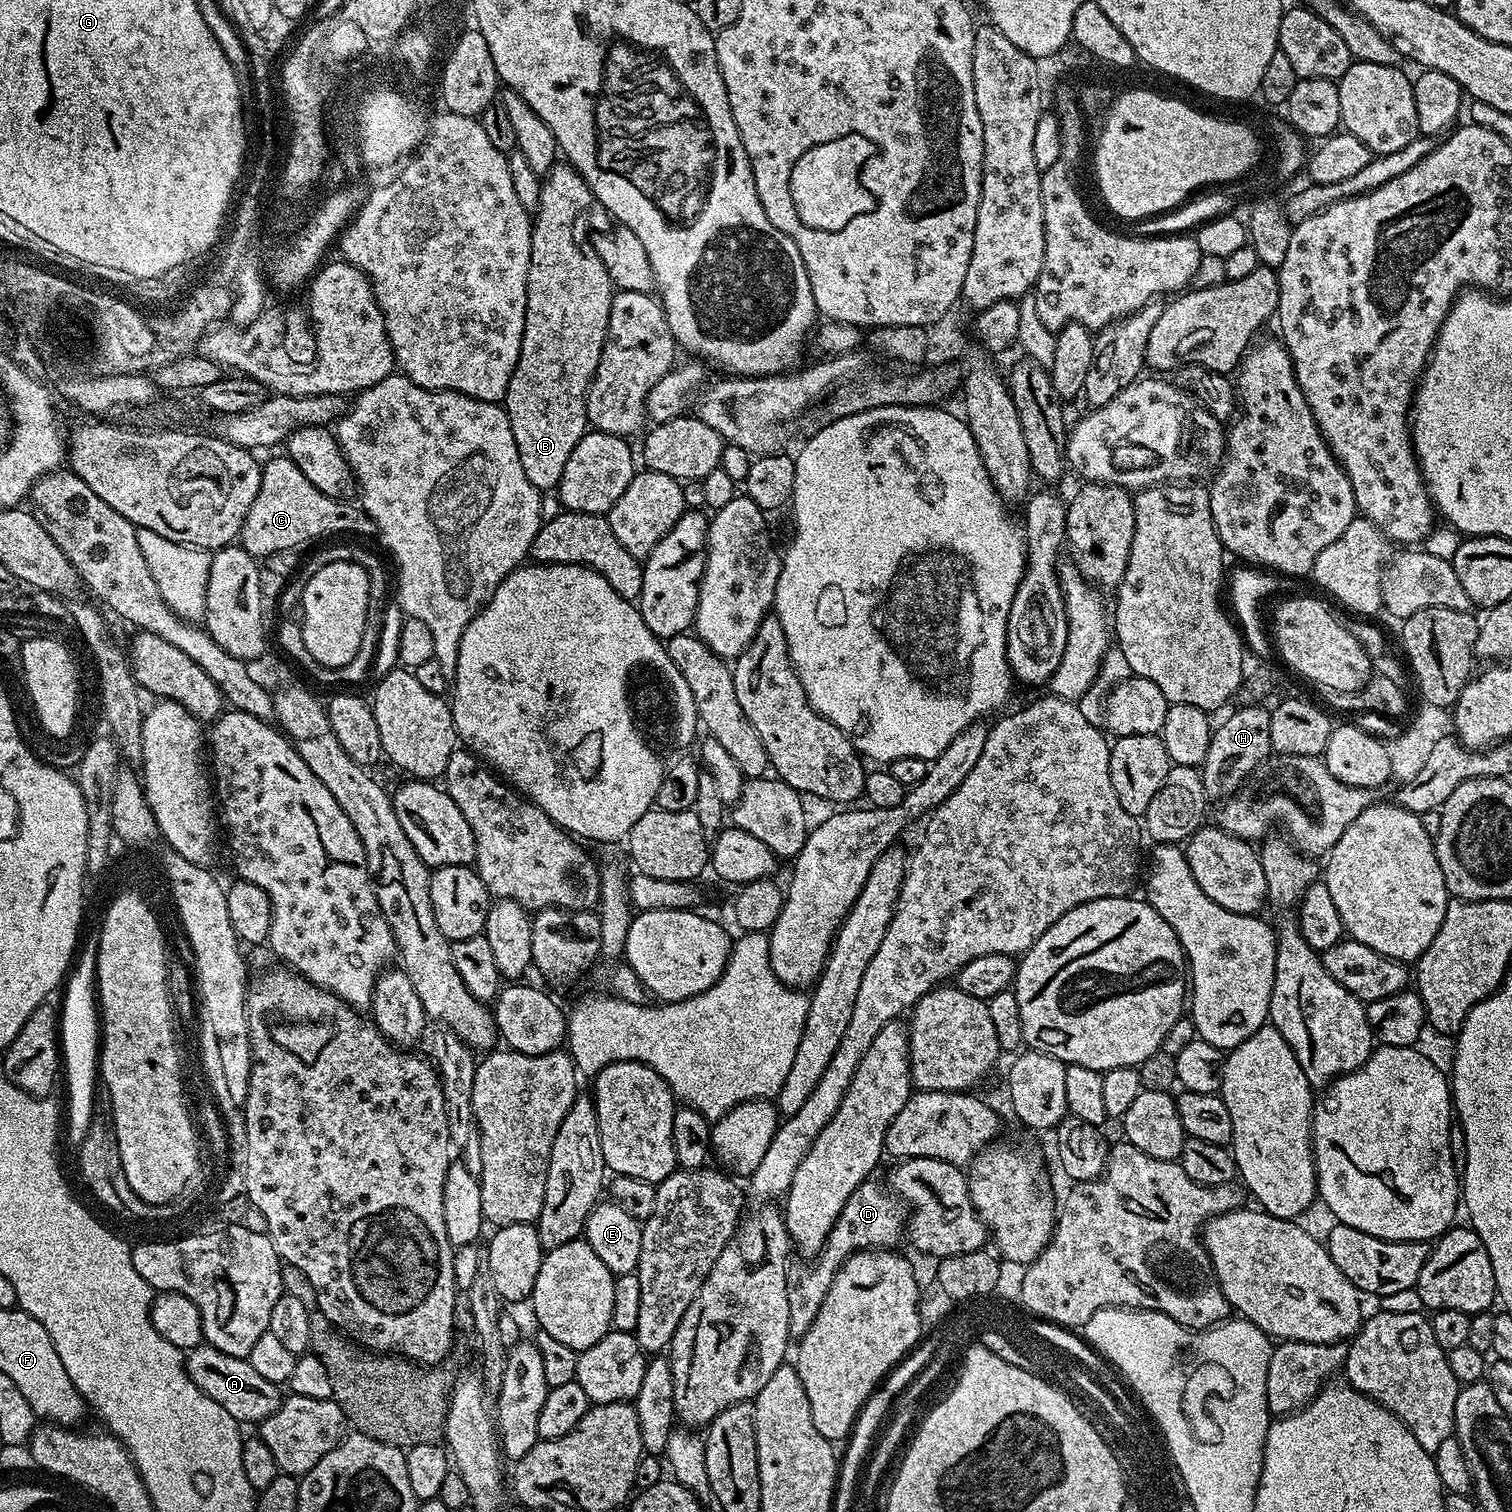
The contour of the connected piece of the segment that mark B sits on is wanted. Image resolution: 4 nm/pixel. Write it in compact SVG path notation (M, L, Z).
M558 162L548 175L543 177L540 185L540 202L536 207L534 219L532 220L532 245L530 246L530 270L526 274L526 326L522 330L522 350L518 354L518 362L514 366L514 374L510 374L510 386L506 386L506 394L502 401L502 407L508 411L510 418L510 430L514 430L514 442L518 446L518 458L522 458L522 470L526 470L526 478L535 488L547 490L555 489L562 478L562 470L569 460L574 446L584 437L585 432L589 431L590 425L586 414L586 402L588 401L588 387L592 385L592 378L598 370L598 362L602 358L604 343L608 341L608 327L610 326L610 306L614 289L610 274L606 274L606 266L602 266L602 258L594 250L590 234L605 231L606 222L609 223L610 217L604 208L596 200L596 195L586 186L582 174L567 162Z

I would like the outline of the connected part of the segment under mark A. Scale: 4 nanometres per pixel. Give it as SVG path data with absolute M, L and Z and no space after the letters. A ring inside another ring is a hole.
M205 1342L187 1353L186 1367L194 1386L198 1386L206 1398L214 1398L214 1402L218 1402L218 1406L222 1406L222 1410L226 1410L226 1414L241 1425L259 1425L261 1420L270 1418L270 1414L278 1410L282 1399L281 1389L274 1382L266 1382L266 1378L257 1374L246 1358L222 1354L222 1350Z

